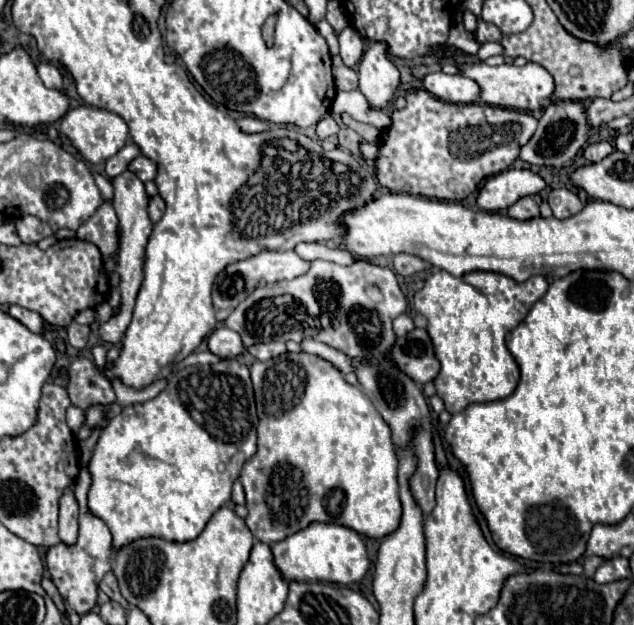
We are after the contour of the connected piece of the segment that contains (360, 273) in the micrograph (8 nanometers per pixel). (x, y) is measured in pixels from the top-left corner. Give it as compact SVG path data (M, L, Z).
M356 258L350 266L314 260L310 270L294 280L256 288L236 306L224 324L242 336L244 348L258 342L300 342L304 338L314 338L350 354L356 362L356 376L362 390L392 428L394 446L408 446L418 460L416 472L410 476L408 484L416 504L424 514L428 514L436 506L434 488L440 474L434 462L430 408L422 396L422 388L384 358L390 344L396 340L392 330L392 314L396 318L406 310L406 306L406 298L390 268L372 264L364 258Z

